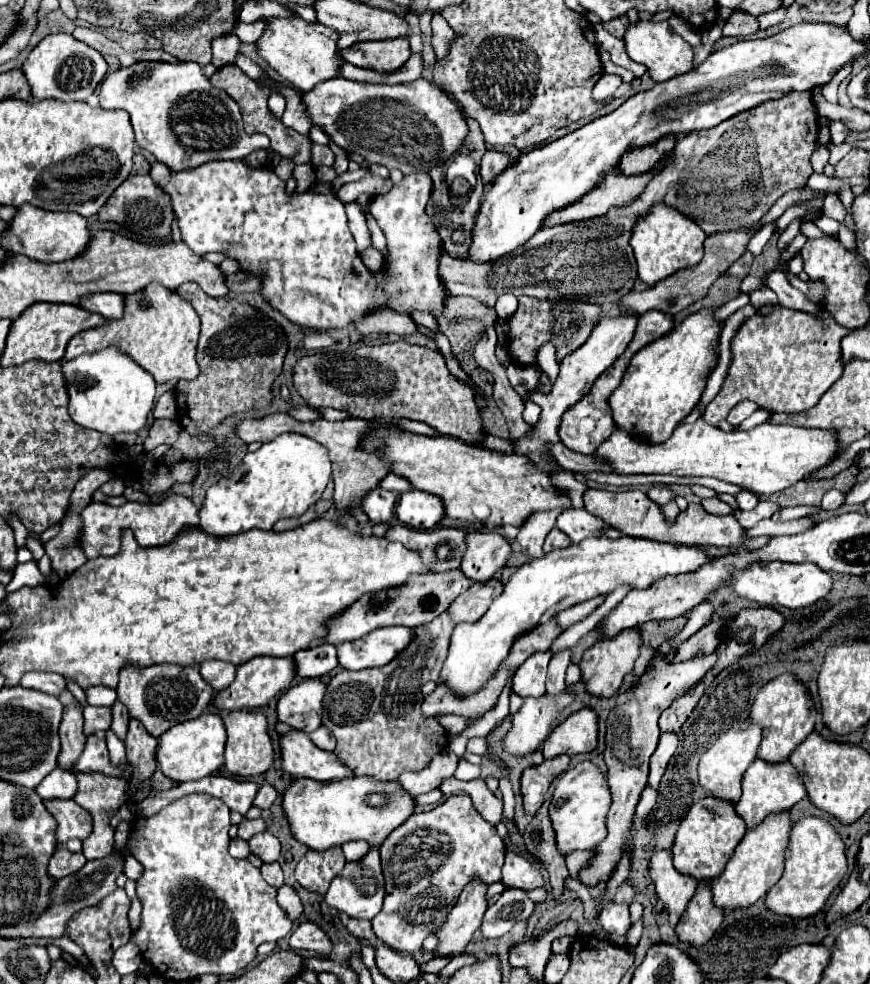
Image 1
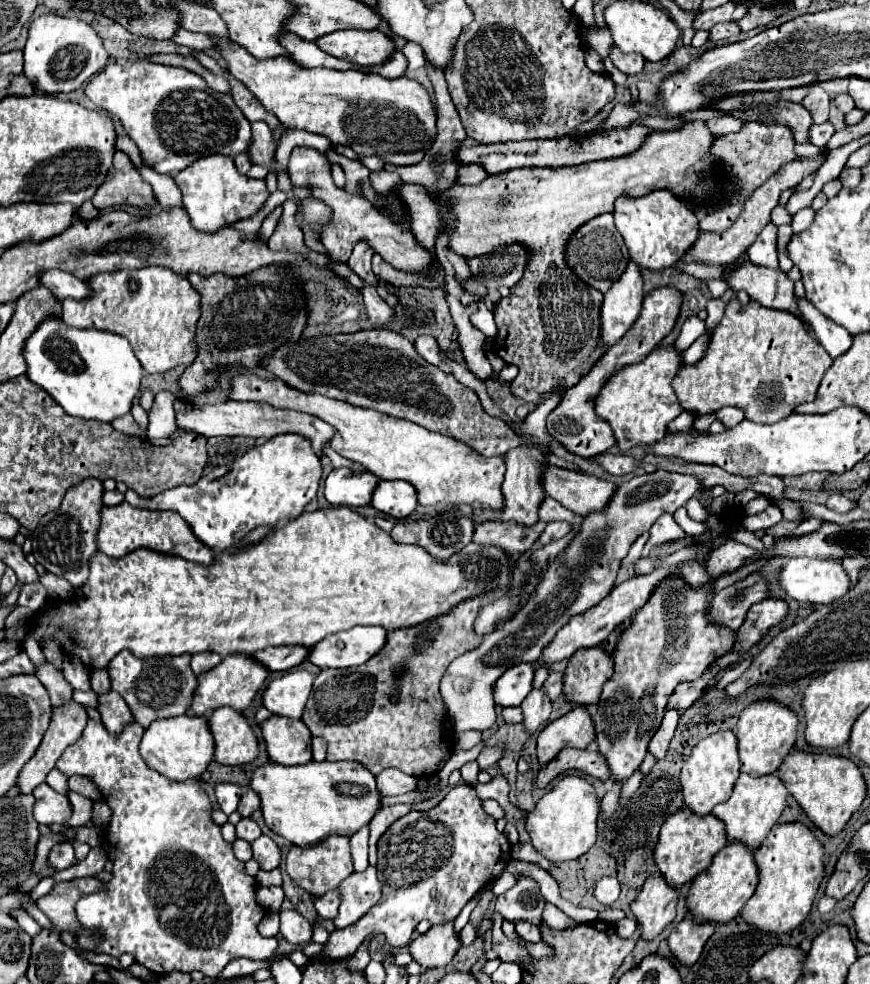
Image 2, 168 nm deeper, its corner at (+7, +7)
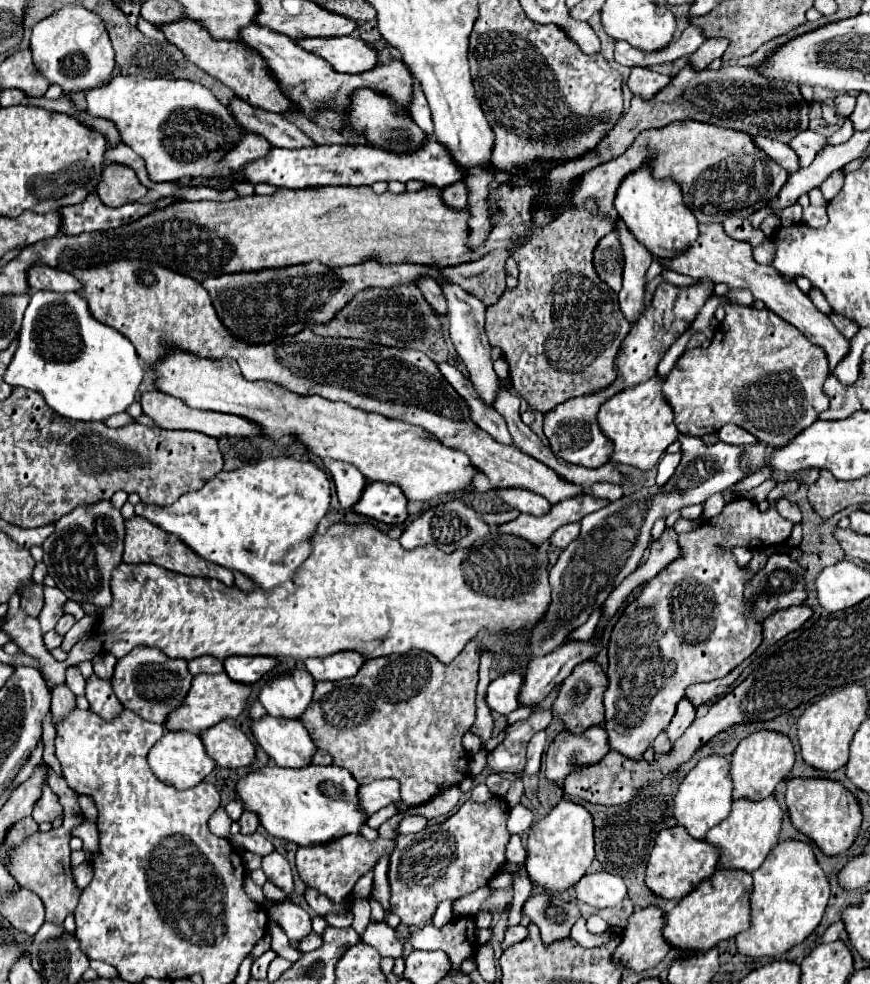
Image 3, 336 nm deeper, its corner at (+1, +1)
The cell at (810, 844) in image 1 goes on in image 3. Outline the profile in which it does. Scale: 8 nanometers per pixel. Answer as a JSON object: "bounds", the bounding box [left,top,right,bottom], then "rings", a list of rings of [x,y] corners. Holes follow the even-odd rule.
{"bounds":[735,841,829,957],"rings":[[[803,841],[777,843],[765,863],[753,871],[751,927],[735,937],[737,951],[747,957],[779,957],[805,941],[821,923],[829,901],[829,881],[815,861],[813,849]]]}

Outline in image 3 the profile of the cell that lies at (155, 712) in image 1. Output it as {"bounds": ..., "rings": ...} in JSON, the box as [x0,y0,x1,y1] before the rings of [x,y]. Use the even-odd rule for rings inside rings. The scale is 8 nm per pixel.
{"bounds":[111,647,193,725],"rings":[[[137,647],[123,659],[119,659],[115,665],[115,675],[111,679],[113,691],[117,699],[123,703],[123,707],[133,709],[143,719],[161,725],[165,723],[167,715],[183,703],[191,687],[191,681],[193,675],[187,671],[185,659],[171,659],[159,649],[151,647]]]}

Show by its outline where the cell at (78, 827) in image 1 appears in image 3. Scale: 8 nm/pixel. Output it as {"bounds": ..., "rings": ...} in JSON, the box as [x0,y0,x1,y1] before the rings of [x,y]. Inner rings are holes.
{"bounds":[31,785,61,823],"rings":[[[45,785],[43,791],[41,791],[41,797],[39,801],[35,803],[33,807],[33,813],[31,817],[37,821],[37,823],[43,823],[43,821],[55,821],[59,815],[61,815],[61,803],[57,799],[57,795]]]}

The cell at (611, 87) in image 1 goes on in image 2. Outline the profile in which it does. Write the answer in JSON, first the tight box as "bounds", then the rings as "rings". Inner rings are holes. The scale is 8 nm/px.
{"bounds":[585,49,605,73],"rings":[[[587,49],[585,63],[587,63],[587,67],[589,67],[593,73],[605,73],[605,67],[603,67],[601,57],[599,57],[595,51],[591,51],[591,49]]]}

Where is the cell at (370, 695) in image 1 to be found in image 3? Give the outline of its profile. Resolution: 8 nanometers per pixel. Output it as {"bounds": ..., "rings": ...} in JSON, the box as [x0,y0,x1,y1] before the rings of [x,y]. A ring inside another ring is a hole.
{"bounds":[301,639,479,811],"rings":[[[475,639],[467,643],[449,667],[441,665],[433,659],[433,655],[421,651],[369,659],[367,665],[361,665],[355,677],[335,683],[317,683],[313,701],[301,715],[301,723],[309,731],[313,743],[333,757],[333,765],[345,767],[359,781],[359,785],[377,779],[397,779],[401,785],[401,801],[397,807],[407,811],[429,803],[445,789],[461,785],[463,779],[471,777],[467,751],[463,749],[461,739],[475,721],[475,695],[479,681],[477,669],[479,653]]]}

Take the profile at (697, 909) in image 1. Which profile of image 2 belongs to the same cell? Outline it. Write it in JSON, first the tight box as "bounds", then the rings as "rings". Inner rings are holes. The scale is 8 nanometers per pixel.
{"bounds":[667,913,715,965],"rings":[[[687,913],[685,919],[675,925],[675,931],[671,931],[667,943],[673,951],[673,955],[681,963],[693,965],[699,959],[705,941],[713,935],[713,929],[715,929],[715,925],[711,921],[697,923],[693,919],[693,915]]]}

